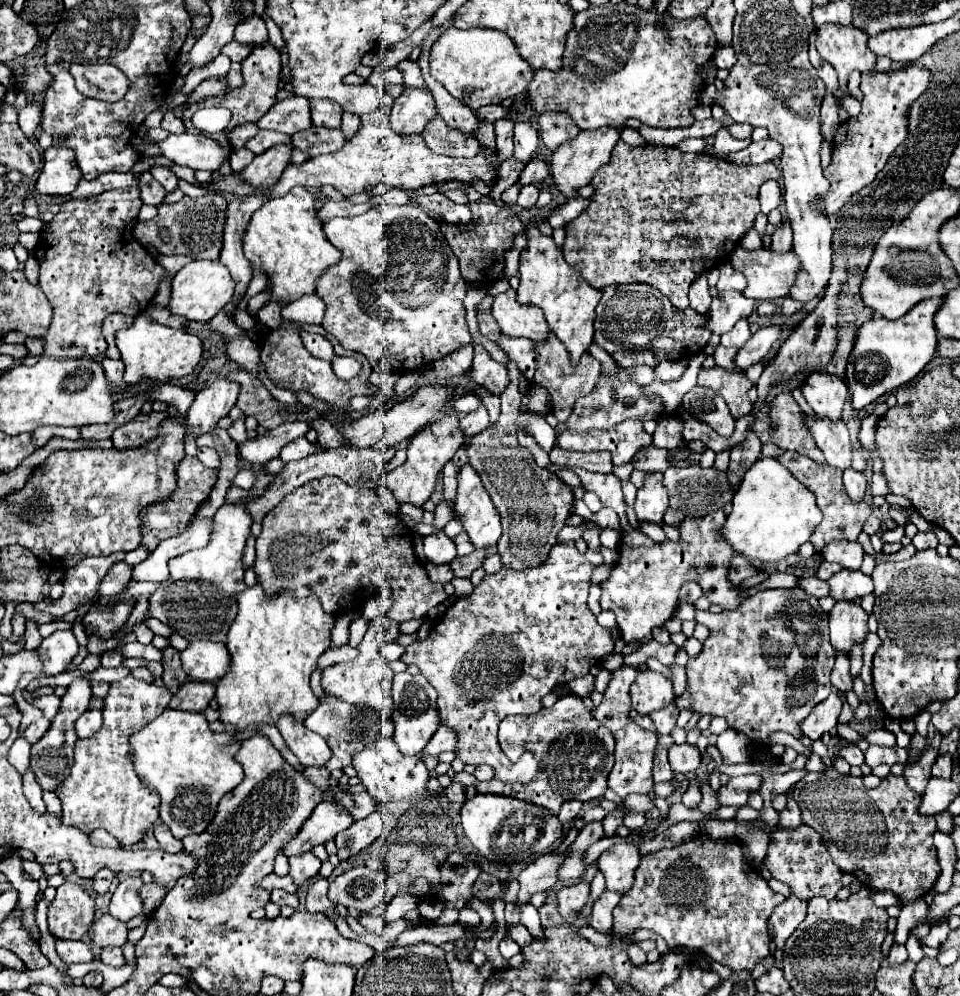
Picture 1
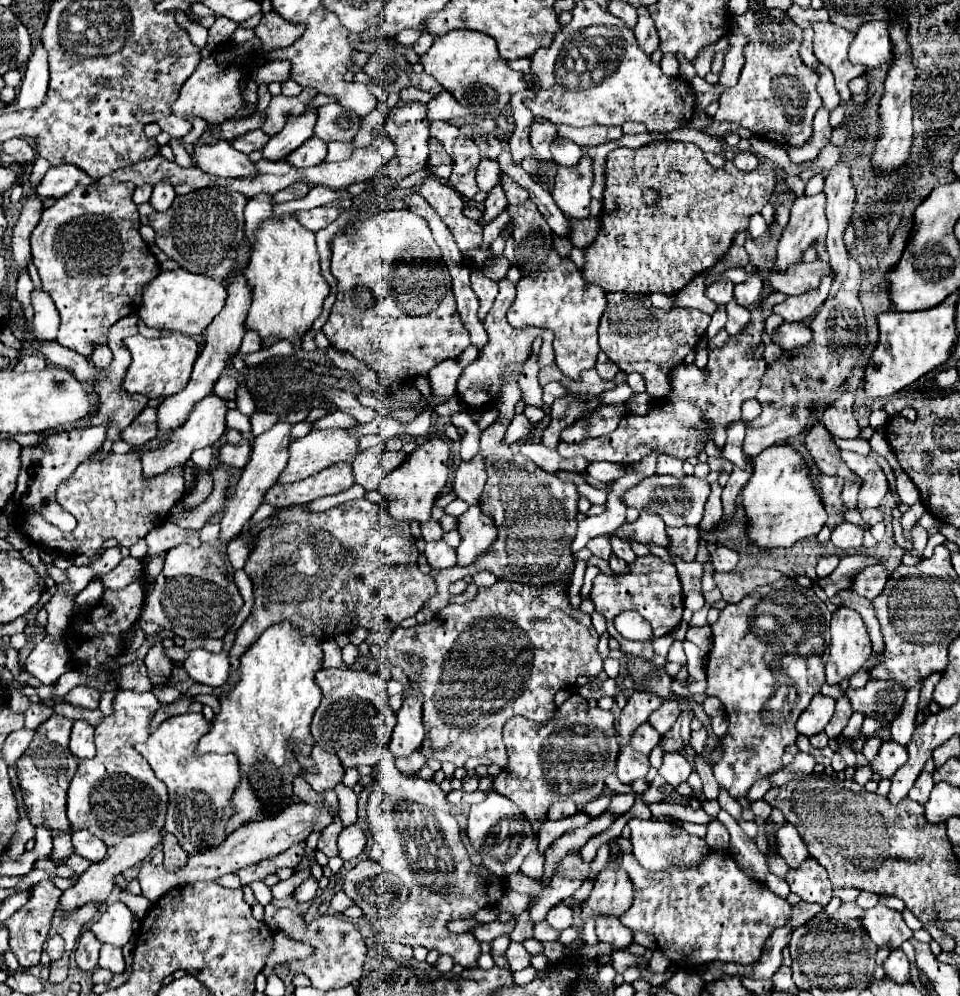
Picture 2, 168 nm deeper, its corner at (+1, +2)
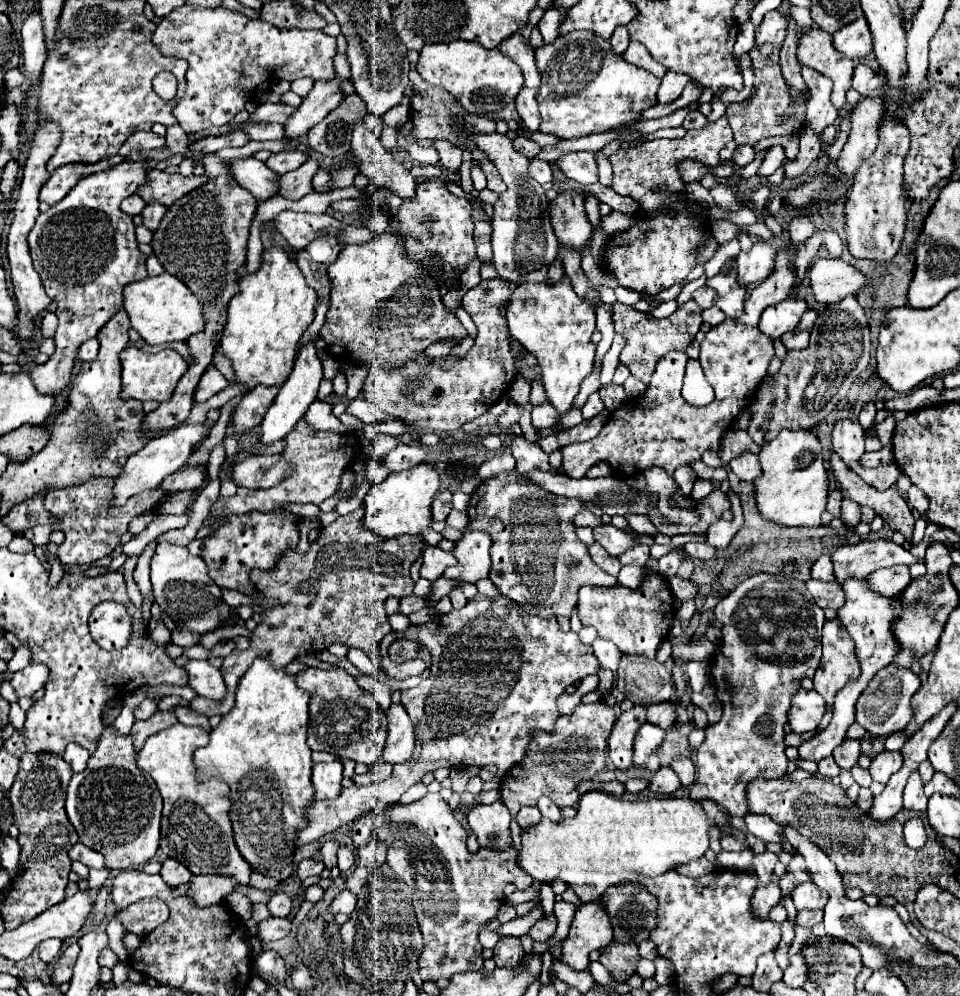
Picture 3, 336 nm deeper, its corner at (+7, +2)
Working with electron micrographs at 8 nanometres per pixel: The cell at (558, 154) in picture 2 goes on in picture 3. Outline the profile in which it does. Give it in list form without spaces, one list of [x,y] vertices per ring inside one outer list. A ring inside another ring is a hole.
[[[566,153],[560,159],[554,161],[554,165],[572,181],[578,181],[582,185],[590,185],[598,181],[596,173],[596,161],[594,153]]]

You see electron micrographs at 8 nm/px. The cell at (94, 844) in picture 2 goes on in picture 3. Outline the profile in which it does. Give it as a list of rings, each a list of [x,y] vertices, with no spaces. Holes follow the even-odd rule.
[[[76,843],[76,845],[70,849],[68,855],[70,855],[70,859],[80,861],[80,863],[84,863],[86,867],[92,867],[92,869],[102,869],[102,867],[106,867],[106,865],[104,865],[104,855],[100,855],[98,851],[94,851],[94,849],[90,849],[90,847],[82,845],[82,843]]]

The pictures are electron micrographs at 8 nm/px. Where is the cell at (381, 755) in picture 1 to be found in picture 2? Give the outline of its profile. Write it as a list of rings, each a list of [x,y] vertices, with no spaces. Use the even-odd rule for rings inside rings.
[[[382,755],[382,759],[376,765],[378,771],[378,781],[374,785],[374,791],[368,797],[368,823],[370,823],[370,831],[374,841],[382,847],[384,857],[380,859],[380,863],[384,863],[384,871],[398,875],[406,887],[412,889],[414,899],[416,901],[408,901],[404,903],[404,907],[400,909],[400,917],[398,917],[398,929],[390,933],[390,941],[400,941],[406,945],[422,945],[428,951],[438,951],[440,955],[450,955],[454,959],[454,963],[470,969],[478,965],[478,957],[480,957],[480,943],[474,939],[472,933],[452,933],[448,931],[448,923],[460,917],[474,917],[478,909],[482,907],[492,907],[496,905],[498,899],[494,899],[492,895],[492,881],[494,881],[494,873],[482,867],[474,867],[470,863],[470,855],[460,839],[460,831],[458,831],[458,823],[450,811],[446,793],[440,789],[440,785],[436,785],[434,781],[424,781],[416,775],[402,775],[396,765],[394,765],[394,755]]]

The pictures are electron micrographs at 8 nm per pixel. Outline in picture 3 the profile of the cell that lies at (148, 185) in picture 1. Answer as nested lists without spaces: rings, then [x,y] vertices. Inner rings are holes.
[[[134,193],[134,195],[130,195],[130,197],[126,197],[124,201],[122,201],[122,211],[124,213],[128,213],[128,215],[138,215],[142,209],[144,209],[144,199],[138,195],[138,193]]]

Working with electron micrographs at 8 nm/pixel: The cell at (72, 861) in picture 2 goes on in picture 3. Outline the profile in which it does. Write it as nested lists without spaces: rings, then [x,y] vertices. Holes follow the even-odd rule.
[[[107,867],[101,870],[90,869],[88,878],[89,889],[100,889],[109,877],[110,871]]]

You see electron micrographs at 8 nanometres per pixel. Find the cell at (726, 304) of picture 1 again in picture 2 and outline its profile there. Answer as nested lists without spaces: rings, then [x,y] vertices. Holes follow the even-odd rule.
[[[756,267],[754,273],[750,273],[744,283],[736,285],[734,299],[738,301],[738,305],[752,307],[758,301],[758,297],[762,295],[762,289],[764,289],[764,279],[760,275],[760,267]]]

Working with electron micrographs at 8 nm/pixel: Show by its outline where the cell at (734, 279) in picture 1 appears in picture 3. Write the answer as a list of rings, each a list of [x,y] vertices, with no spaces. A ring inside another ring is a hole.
[[[700,287],[698,291],[694,291],[692,299],[694,299],[702,309],[706,309],[706,307],[712,307],[712,305],[714,305],[714,301],[716,301],[716,291],[714,291],[712,287]]]

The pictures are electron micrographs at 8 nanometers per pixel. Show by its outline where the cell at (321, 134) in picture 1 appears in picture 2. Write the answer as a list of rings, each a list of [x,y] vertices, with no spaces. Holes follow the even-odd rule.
[[[312,137],[308,139],[306,143],[302,143],[298,149],[294,149],[286,161],[292,165],[292,167],[310,167],[310,165],[318,165],[322,163],[326,157],[326,143],[320,141],[318,137]]]

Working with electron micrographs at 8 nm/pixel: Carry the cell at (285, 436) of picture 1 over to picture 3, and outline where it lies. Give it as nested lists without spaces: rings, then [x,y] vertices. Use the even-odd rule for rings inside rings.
[[[196,465],[196,467],[180,467],[180,471],[172,473],[160,487],[164,487],[166,493],[170,491],[182,491],[182,489],[200,489],[202,481],[206,477],[206,465]]]

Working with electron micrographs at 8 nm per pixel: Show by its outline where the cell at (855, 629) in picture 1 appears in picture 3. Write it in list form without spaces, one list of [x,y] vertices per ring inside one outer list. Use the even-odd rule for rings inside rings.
[[[838,617],[826,621],[822,629],[822,661],[814,675],[814,689],[830,705],[834,703],[836,691],[850,679],[856,679],[856,675],[860,675],[860,663],[854,641]]]

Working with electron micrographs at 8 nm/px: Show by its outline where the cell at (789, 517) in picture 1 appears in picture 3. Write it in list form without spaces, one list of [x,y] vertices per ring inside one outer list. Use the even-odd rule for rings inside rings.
[[[780,431],[772,441],[762,445],[758,453],[762,475],[754,479],[754,499],[760,515],[782,527],[820,527],[820,515],[826,509],[828,469],[824,465],[824,449],[812,431]]]

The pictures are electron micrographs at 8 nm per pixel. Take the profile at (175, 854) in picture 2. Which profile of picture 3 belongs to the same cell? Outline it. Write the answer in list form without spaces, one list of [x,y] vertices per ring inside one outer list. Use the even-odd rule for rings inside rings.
[[[166,857],[166,859],[164,859],[160,875],[162,875],[162,879],[164,879],[170,887],[176,887],[176,885],[180,885],[180,883],[186,883],[186,867],[184,867],[180,861],[172,859],[172,857]]]

